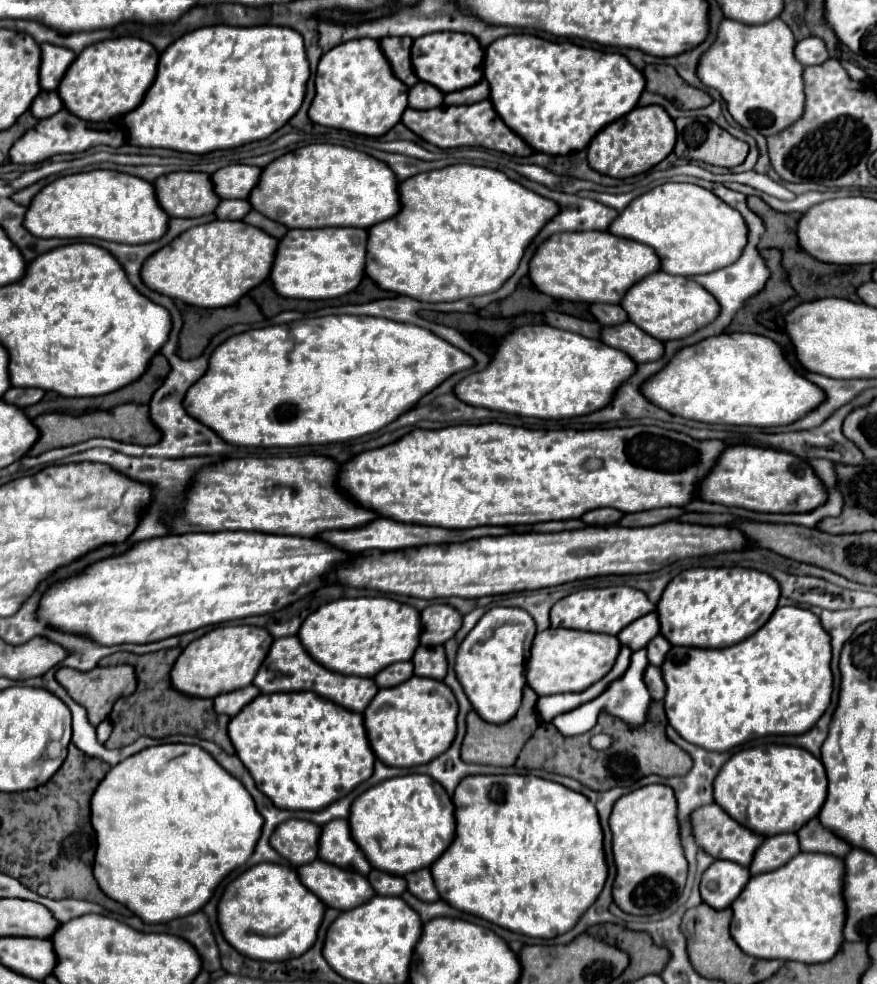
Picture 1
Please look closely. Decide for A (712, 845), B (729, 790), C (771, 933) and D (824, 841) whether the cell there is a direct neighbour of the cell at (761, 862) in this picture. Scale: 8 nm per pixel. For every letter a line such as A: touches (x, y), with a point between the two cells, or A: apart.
A: touches (755, 851)
B: touches (780, 833)
C: touches (777, 868)
D: touches (798, 841)

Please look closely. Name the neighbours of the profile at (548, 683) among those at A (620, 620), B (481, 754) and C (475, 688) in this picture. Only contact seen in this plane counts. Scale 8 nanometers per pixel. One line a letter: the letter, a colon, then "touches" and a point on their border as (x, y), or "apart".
A: touches (584, 630)
B: touches (533, 690)
C: touches (529, 658)

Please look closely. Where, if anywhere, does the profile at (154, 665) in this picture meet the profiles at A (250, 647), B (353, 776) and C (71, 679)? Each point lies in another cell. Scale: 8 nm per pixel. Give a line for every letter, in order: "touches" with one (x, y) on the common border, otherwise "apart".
A: touches (178, 689)
B: touches (229, 736)
C: touches (135, 677)

